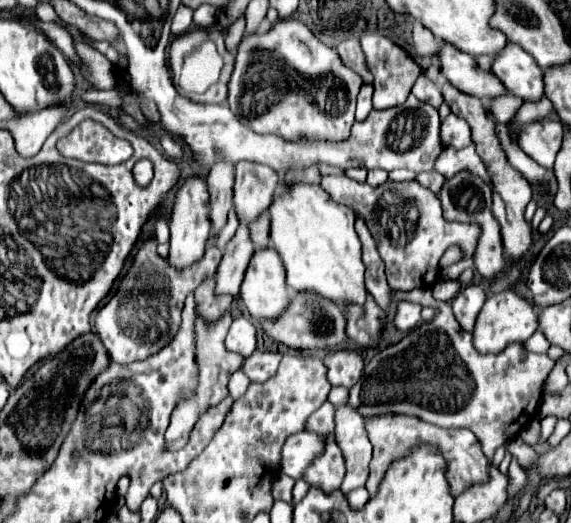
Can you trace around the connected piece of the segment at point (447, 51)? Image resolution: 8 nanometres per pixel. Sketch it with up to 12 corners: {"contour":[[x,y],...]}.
{"contour":[[451,44],[441,72],[457,90],[479,100],[509,94],[493,72]]}

